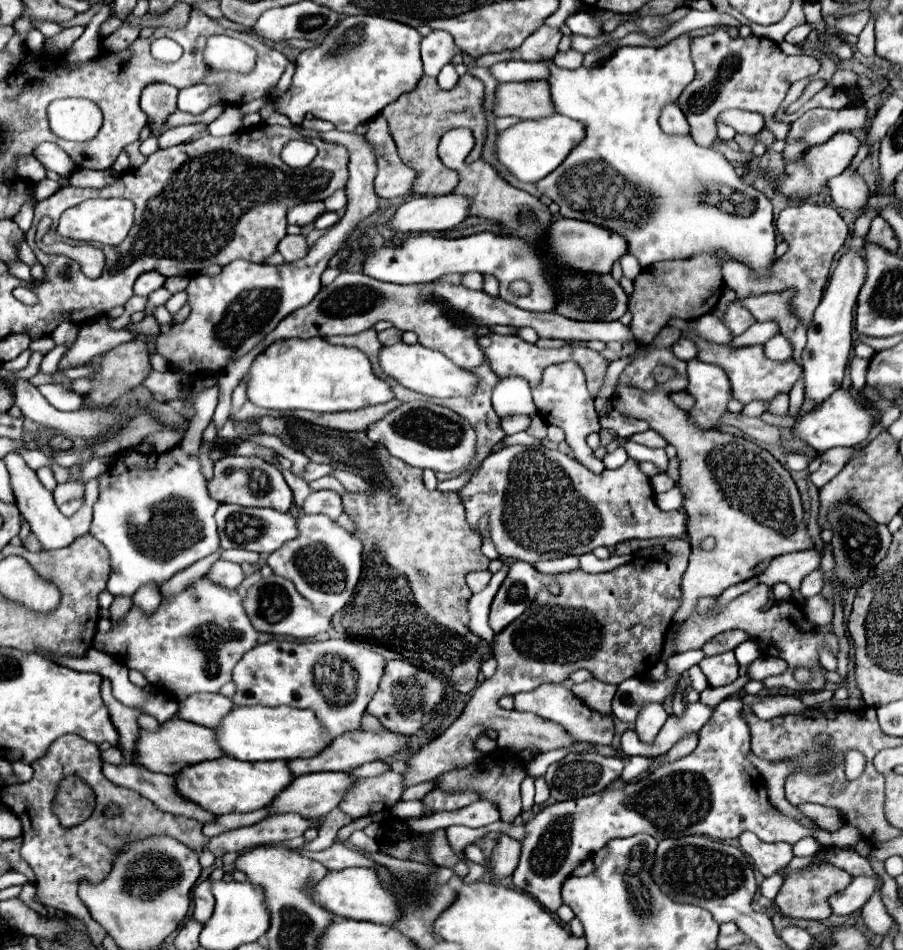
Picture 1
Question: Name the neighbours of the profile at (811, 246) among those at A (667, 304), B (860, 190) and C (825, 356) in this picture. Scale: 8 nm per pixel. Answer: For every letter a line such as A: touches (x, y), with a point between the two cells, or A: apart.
A: touches (721, 274)
B: touches (834, 206)
C: touches (821, 297)

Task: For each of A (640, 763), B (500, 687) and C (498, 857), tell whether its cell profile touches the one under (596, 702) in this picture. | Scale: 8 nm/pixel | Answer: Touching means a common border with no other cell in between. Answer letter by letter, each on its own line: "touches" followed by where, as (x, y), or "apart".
A: apart
B: touches (605, 682)
C: apart

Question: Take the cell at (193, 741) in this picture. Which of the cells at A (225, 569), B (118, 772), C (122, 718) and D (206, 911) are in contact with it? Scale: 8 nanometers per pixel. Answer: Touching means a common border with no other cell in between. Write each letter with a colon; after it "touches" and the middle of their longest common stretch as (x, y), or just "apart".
A: apart
B: touches (154, 771)
C: touches (135, 746)
D: apart

